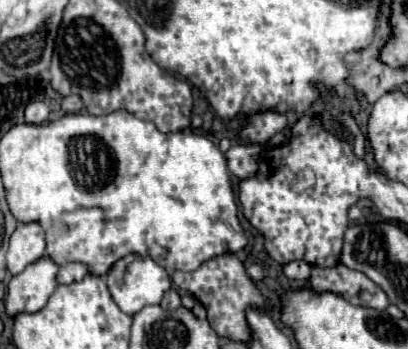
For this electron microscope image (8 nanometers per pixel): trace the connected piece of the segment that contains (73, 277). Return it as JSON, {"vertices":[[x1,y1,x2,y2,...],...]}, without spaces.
{"vertices":[[67,263,67,265,61,265,59,267,59,273,57,273,57,283,75,283,79,279,83,279,87,273,87,267,81,265,81,263]]}

